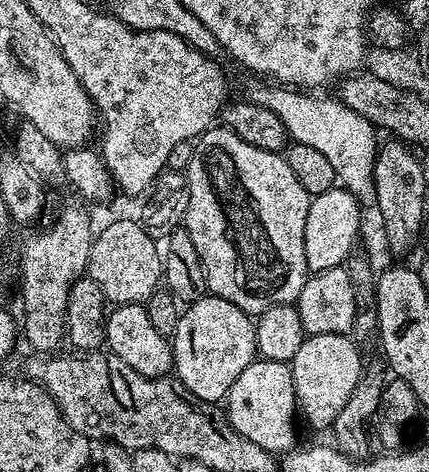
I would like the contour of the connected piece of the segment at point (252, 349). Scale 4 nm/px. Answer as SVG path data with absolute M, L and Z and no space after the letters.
M207 295L198 301L191 301L181 310L178 318L178 326L172 336L172 348L174 350L174 368L177 380L192 391L202 401L211 403L225 402L230 394L232 383L240 379L244 367L248 367L258 357L258 344L256 343L255 322L251 314L245 313L236 303L228 303L228 299Z

